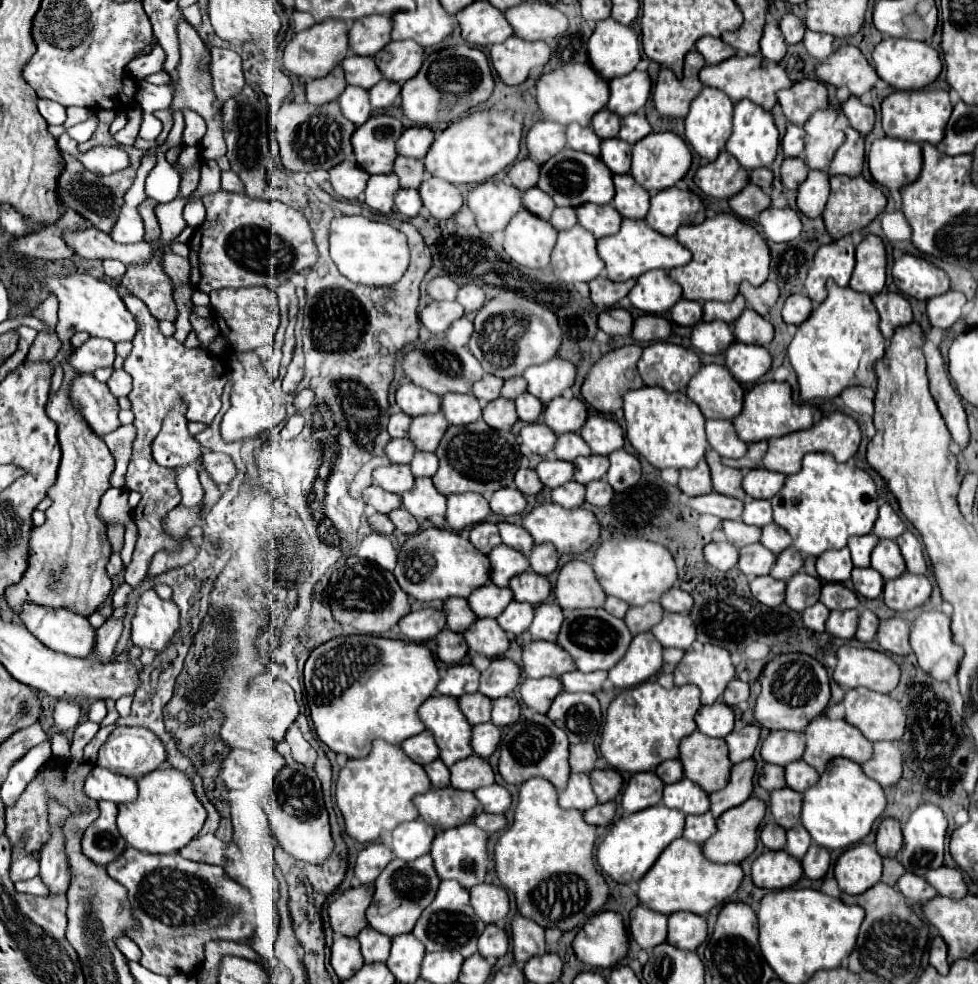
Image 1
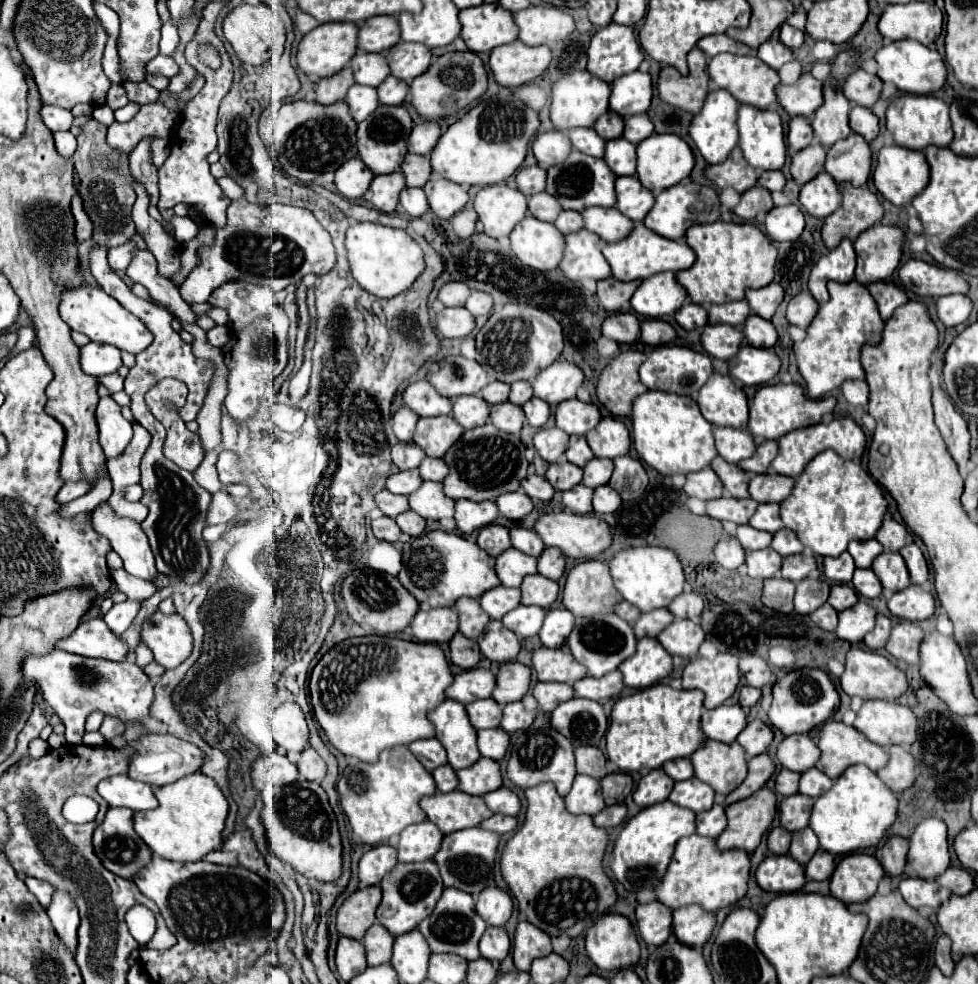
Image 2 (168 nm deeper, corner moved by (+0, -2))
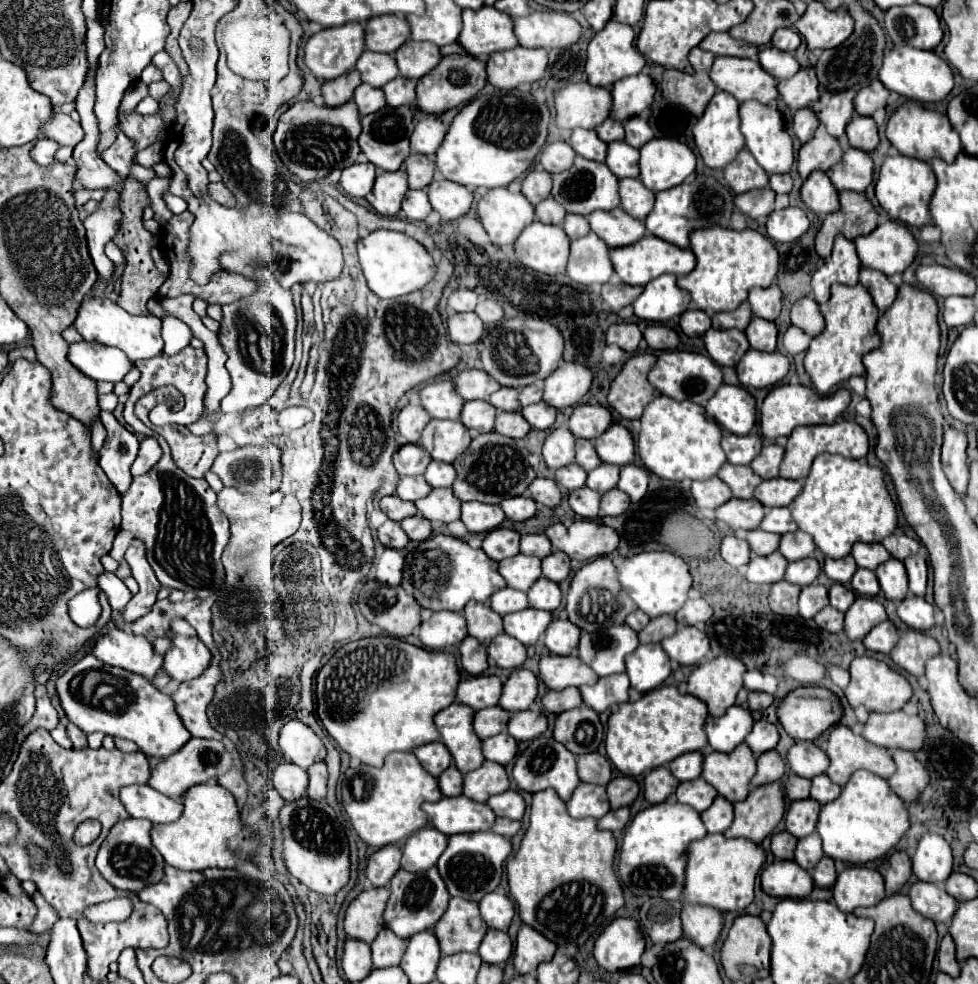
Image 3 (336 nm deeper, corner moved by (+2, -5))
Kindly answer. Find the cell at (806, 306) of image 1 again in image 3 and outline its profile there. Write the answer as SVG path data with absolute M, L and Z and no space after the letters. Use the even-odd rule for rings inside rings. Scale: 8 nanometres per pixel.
M801 298L791 308L791 324L801 328L809 336L817 336L825 328L823 314L819 310L819 304L813 298Z

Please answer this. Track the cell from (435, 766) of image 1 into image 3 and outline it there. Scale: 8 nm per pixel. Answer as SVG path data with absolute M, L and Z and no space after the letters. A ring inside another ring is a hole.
M451 764L439 776L439 788L441 788L443 796L459 796L459 794L463 794L463 774Z

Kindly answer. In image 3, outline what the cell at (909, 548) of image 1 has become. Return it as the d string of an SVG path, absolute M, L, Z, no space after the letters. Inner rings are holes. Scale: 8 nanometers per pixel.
M919 554L905 558L905 568L909 574L909 590L917 596L925 596L925 588L927 588L927 576L929 576L929 568L927 568L927 560Z

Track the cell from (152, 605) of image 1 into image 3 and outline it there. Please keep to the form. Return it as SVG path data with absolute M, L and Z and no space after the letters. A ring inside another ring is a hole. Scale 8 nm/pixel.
M175 634L171 638L173 646L165 654L163 670L175 680L175 682L187 682L195 680L209 668L211 654L209 648L195 636L195 638L185 638Z

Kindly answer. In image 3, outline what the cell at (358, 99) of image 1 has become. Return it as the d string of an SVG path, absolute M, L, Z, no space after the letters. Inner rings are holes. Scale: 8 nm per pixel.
M361 84L355 90L353 100L357 102L361 116L373 114L373 112L377 112L377 110L381 110L385 106L385 94L381 92L381 88L373 88L369 84Z

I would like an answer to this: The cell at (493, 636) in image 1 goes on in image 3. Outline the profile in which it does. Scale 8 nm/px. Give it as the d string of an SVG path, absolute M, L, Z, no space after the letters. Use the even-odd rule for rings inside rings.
M499 634L489 646L487 646L487 652L489 652L489 658L501 666L501 668L509 668L509 670L515 670L517 666L521 666L527 658L527 650L525 646L507 636L507 634Z

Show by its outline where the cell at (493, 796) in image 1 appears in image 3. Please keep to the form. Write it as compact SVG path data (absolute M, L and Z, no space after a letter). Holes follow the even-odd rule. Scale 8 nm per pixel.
M507 790L503 794L491 796L487 800L487 804L493 808L493 812L497 816L505 816L509 820L521 820L523 814L525 814L525 800L515 790Z

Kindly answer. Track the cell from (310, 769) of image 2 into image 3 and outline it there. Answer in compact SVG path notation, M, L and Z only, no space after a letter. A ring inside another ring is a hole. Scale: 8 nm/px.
M325 762L313 764L309 768L309 798L321 800L327 796L327 766Z

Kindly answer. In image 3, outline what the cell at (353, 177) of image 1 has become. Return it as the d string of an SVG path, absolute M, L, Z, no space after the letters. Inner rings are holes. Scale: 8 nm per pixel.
M365 162L365 164L351 164L349 168L343 170L341 176L341 188L355 198L365 198L371 194L373 190L373 182L377 176L377 168L373 168L373 164Z

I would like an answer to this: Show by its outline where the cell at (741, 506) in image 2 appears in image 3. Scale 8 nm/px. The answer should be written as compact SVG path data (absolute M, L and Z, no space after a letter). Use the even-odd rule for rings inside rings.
M731 498L727 504L715 510L715 518L725 522L733 530L757 530L765 516L765 506L759 500L737 500Z

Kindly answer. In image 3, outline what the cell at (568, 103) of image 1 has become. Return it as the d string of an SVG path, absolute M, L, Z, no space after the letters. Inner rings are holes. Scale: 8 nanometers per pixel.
M589 82L569 84L563 90L559 90L555 96L555 110L557 110L555 120L559 128L595 128L597 124L605 122L605 118L611 112L611 106L613 106L613 98L607 88L597 88L591 86Z

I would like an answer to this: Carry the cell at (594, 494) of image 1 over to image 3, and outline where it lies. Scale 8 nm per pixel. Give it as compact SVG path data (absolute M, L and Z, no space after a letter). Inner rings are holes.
M613 488L613 490L605 492L601 498L601 514L619 516L629 508L629 504L631 504L629 496L625 496L625 492L621 492L619 488Z

